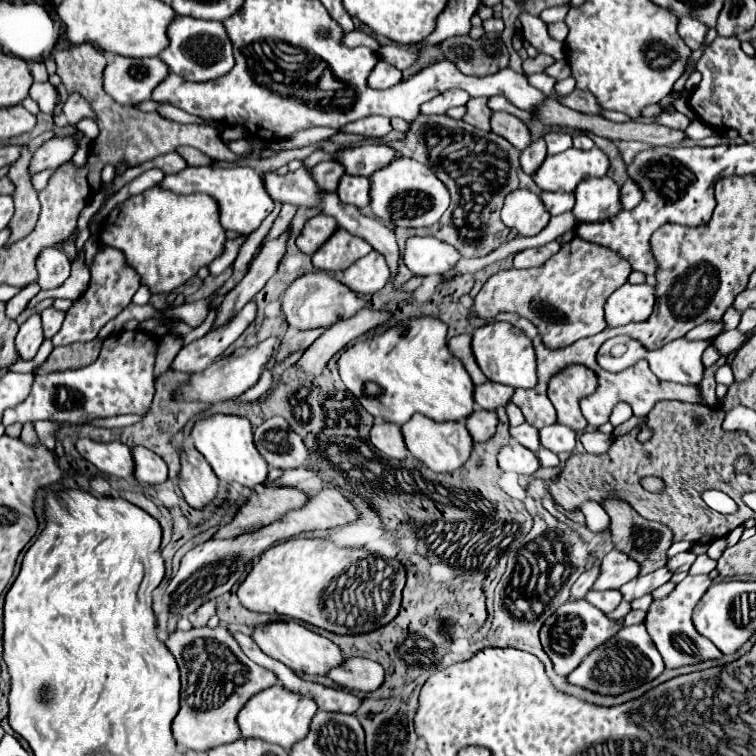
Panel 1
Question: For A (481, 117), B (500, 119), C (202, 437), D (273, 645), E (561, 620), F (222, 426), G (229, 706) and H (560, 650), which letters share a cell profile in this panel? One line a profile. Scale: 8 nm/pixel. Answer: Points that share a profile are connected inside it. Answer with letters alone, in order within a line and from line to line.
A
B
C F
D
E H
G

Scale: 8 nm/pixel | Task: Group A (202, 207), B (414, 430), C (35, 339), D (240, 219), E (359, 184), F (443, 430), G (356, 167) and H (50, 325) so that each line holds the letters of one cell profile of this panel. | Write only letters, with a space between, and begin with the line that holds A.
A
B F
C
D
E
G
H

